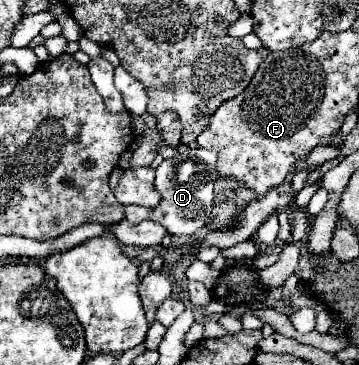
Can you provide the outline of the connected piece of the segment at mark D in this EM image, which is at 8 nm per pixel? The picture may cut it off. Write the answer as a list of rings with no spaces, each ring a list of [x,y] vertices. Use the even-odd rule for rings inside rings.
[[[184,148],[174,160],[162,160],[162,164],[156,168],[154,184],[162,194],[162,202],[156,208],[128,206],[126,218],[130,220],[130,224],[140,222],[142,218],[154,218],[154,222],[160,222],[168,232],[176,236],[194,236],[196,230],[206,224],[208,214],[212,214],[212,190],[216,180],[216,154],[206,148]]]

